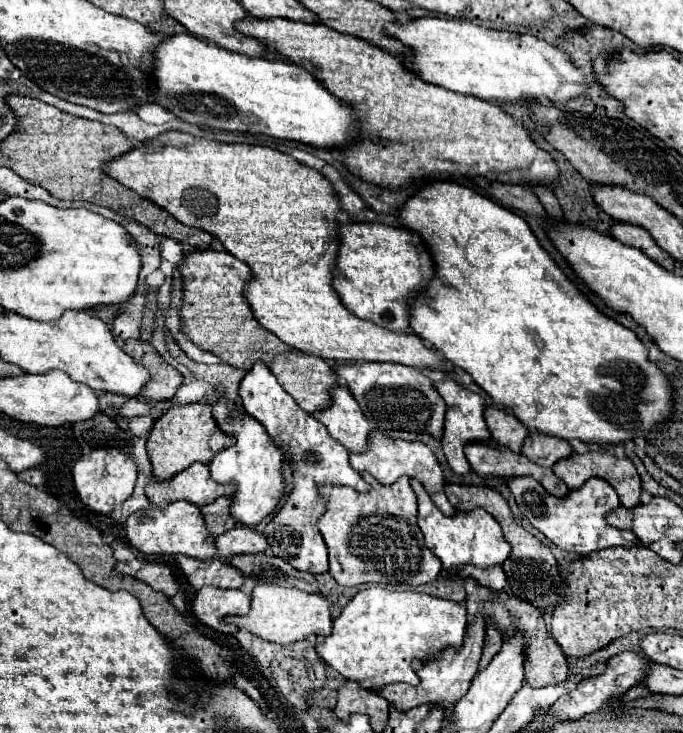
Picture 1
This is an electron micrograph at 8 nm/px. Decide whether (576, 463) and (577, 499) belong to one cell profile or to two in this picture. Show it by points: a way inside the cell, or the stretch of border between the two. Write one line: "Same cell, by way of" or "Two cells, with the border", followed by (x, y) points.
Two cells, with the border (570, 491), (583, 486), (589, 478), (602, 478), (615, 488), (622, 505)

